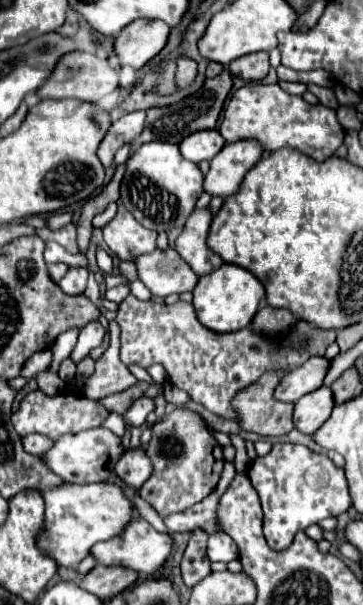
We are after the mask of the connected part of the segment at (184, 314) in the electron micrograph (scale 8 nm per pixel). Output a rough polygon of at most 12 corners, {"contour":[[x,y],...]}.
{"contour":[[125,298],[121,362],[235,420],[231,398],[269,370],[323,356],[335,330],[281,340],[205,328],[177,300]]}

